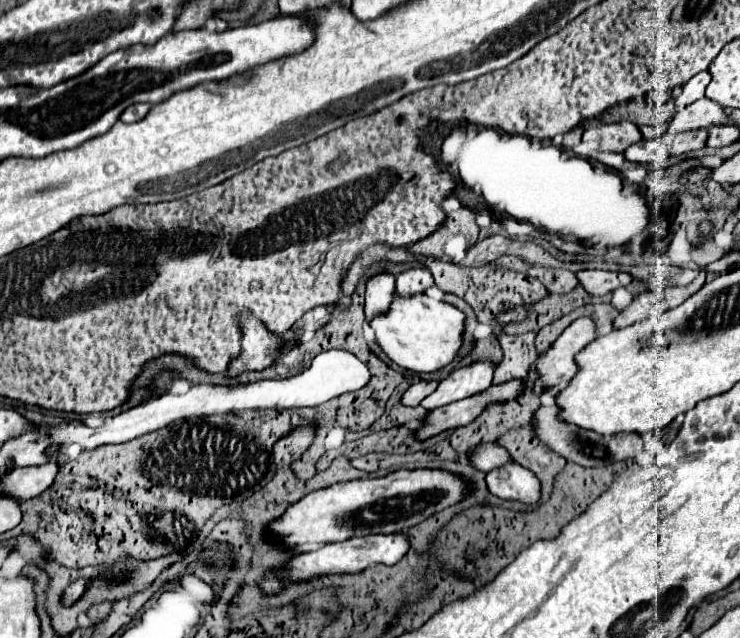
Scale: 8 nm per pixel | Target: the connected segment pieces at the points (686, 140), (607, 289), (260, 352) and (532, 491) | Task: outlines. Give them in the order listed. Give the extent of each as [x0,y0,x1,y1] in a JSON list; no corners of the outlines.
[[669,131,709,155],[577,269,631,297],[225,311,283,377],[485,463,539,503]]

